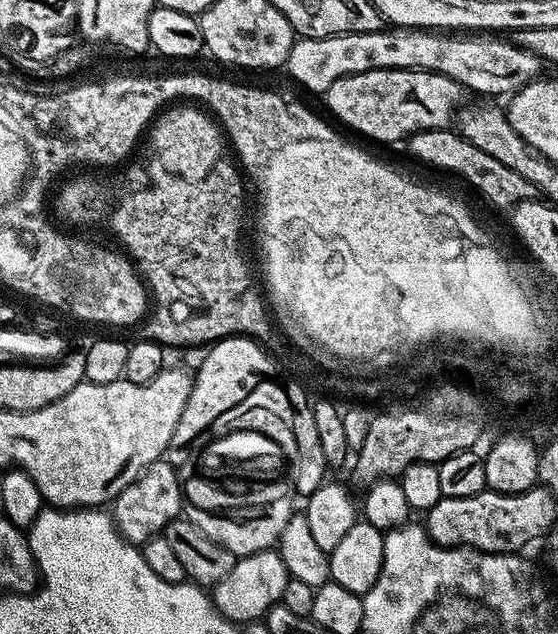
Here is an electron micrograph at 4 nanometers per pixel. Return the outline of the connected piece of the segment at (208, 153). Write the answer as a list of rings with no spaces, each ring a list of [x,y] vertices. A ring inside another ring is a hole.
[[[173,105],[162,110],[149,129],[151,145],[159,162],[158,166],[179,178],[197,182],[212,170],[222,158],[225,139],[218,122],[202,108],[195,105]]]

